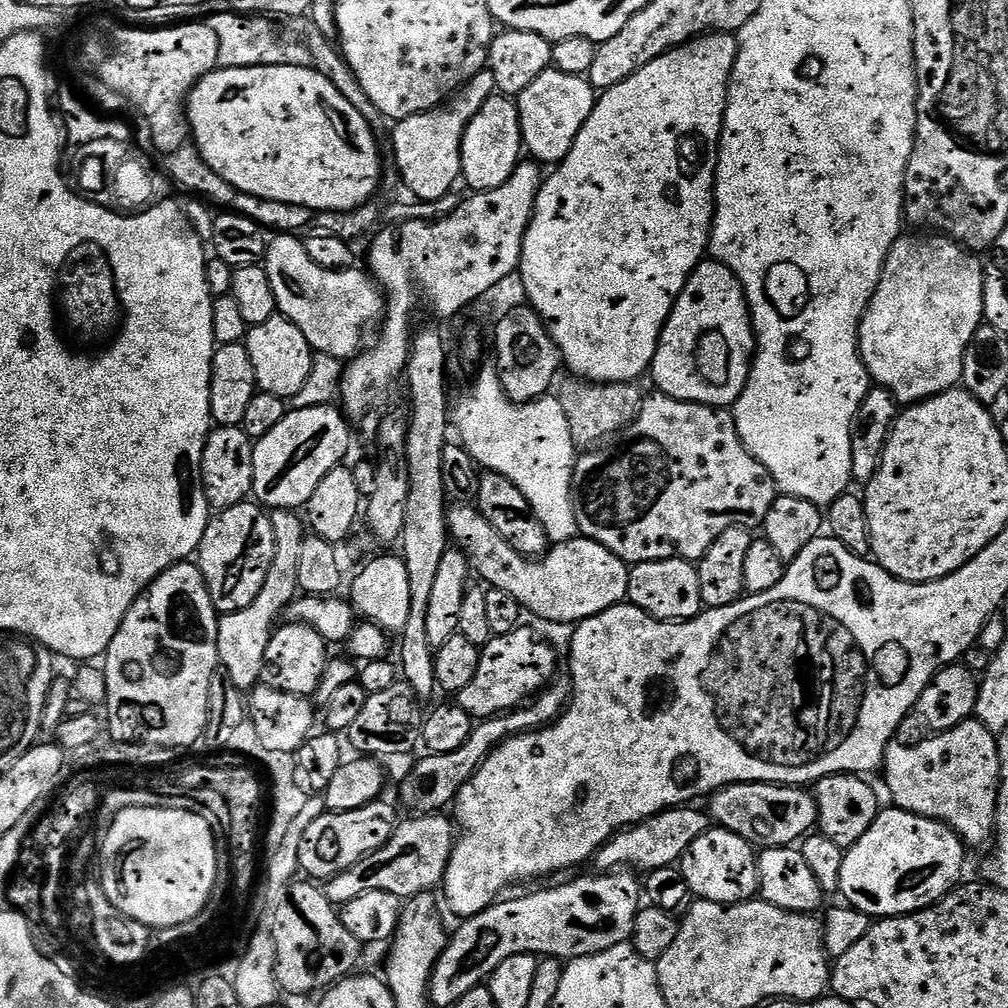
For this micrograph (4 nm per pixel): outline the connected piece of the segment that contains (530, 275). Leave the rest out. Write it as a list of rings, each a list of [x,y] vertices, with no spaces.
[[[706,32],[702,36],[696,37],[694,40],[687,40],[685,44],[678,48],[672,48],[665,56],[654,58],[654,62],[650,62],[646,66],[642,66],[642,70],[638,70],[638,74],[630,74],[630,78],[626,78],[626,82],[618,82],[618,86],[603,89],[599,93],[594,110],[590,114],[590,118],[586,122],[586,126],[582,126],[582,130],[578,134],[578,138],[574,138],[574,146],[570,150],[570,154],[566,154],[566,158],[561,160],[559,164],[551,169],[552,172],[543,177],[540,189],[538,190],[538,198],[534,206],[534,214],[532,221],[528,223],[526,230],[526,238],[522,242],[522,258],[518,269],[518,280],[524,283],[524,292],[527,303],[536,311],[544,323],[548,325],[548,333],[554,338],[554,342],[558,346],[562,357],[562,364],[565,369],[568,368],[573,377],[583,378],[594,384],[631,384],[639,381],[639,376],[649,371],[652,366],[652,359],[656,353],[656,347],[660,341],[660,335],[664,329],[664,324],[668,320],[669,314],[672,313],[674,302],[678,298],[680,291],[686,286],[686,282],[690,278],[690,274],[700,265],[701,260],[705,259],[706,253],[710,248],[712,239],[712,219],[716,213],[716,159],[720,153],[720,135],[724,129],[724,115],[726,114],[726,106],[728,105],[728,83],[732,77],[732,67],[736,61],[736,46],[738,40],[731,32]]]

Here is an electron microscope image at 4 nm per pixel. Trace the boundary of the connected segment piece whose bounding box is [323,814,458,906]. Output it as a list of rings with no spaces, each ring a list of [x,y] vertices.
[[[420,814],[415,818],[401,819],[396,825],[396,833],[390,842],[386,842],[386,846],[354,862],[350,870],[327,880],[323,885],[326,898],[330,898],[334,905],[343,906],[346,902],[354,902],[354,898],[362,894],[370,894],[370,890],[386,890],[401,898],[411,898],[439,889],[444,883],[452,847],[458,839],[457,825],[446,817],[444,814]]]

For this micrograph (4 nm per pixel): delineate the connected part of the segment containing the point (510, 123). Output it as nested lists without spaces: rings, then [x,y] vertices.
[[[497,94],[484,103],[482,110],[470,118],[462,138],[460,175],[472,192],[489,192],[505,184],[522,162],[520,110],[515,99]]]

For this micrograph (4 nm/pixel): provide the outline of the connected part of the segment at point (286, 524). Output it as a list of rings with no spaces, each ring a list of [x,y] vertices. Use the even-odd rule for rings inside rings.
[[[276,510],[271,513],[274,526],[274,562],[266,574],[266,582],[262,582],[262,590],[258,590],[258,598],[237,612],[226,612],[220,616],[218,626],[218,654],[220,668],[241,692],[248,694],[261,683],[260,675],[264,669],[266,646],[270,642],[274,629],[281,619],[282,613],[300,592],[298,582],[298,565],[302,551],[302,542],[306,535],[306,524],[300,520],[295,511]]]

